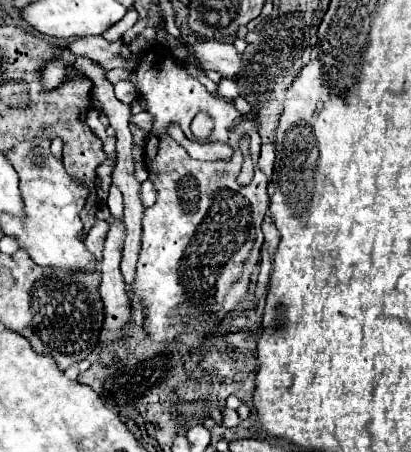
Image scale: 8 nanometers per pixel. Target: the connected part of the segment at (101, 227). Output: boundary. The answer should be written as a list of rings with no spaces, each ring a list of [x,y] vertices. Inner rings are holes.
[[[97,220],[95,226],[91,228],[87,240],[85,240],[85,246],[95,256],[97,264],[101,262],[101,250],[103,250],[103,242],[105,242],[105,236],[107,236],[107,226],[109,224],[105,220]]]

